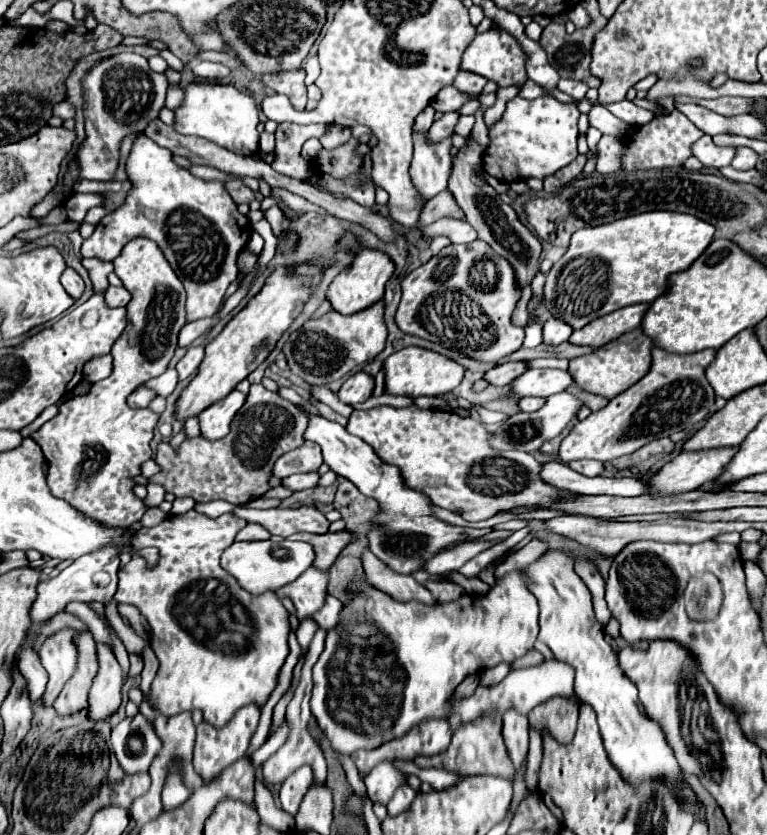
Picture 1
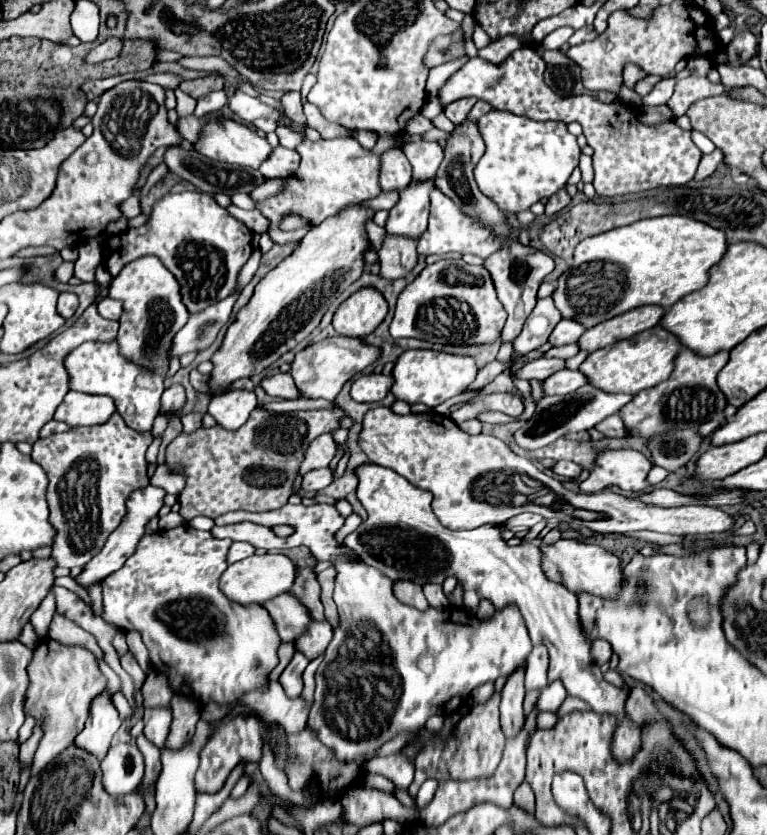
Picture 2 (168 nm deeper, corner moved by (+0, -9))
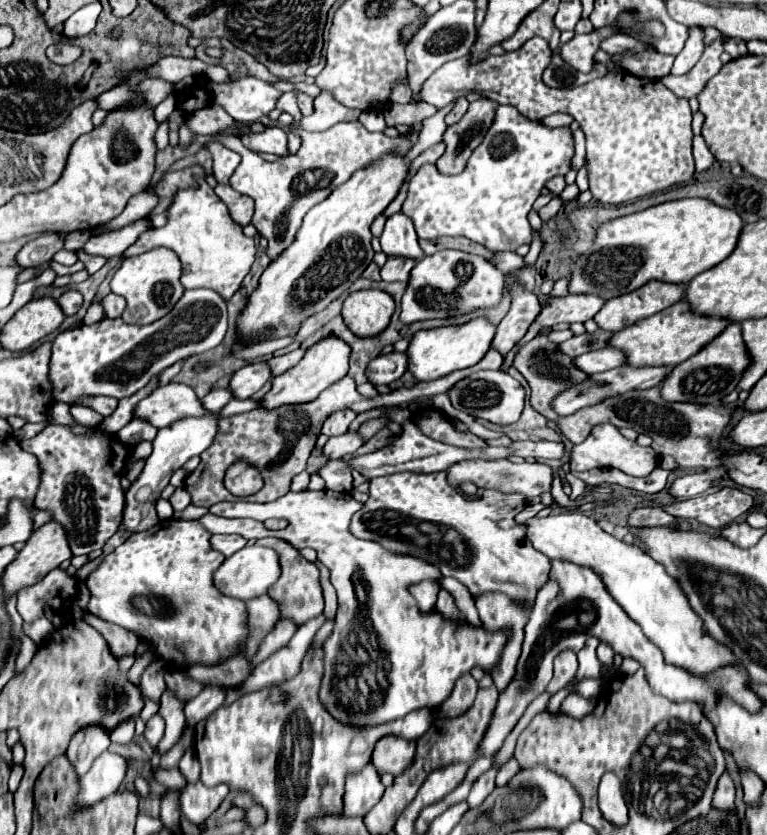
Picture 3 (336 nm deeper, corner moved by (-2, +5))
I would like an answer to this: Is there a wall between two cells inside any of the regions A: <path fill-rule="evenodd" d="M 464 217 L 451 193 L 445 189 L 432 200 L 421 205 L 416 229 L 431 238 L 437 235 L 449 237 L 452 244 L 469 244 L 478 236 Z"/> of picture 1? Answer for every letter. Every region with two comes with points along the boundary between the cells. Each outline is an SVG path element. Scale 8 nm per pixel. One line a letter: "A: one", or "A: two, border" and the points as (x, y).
A: two, border (463, 220), (441, 217), (420, 230)

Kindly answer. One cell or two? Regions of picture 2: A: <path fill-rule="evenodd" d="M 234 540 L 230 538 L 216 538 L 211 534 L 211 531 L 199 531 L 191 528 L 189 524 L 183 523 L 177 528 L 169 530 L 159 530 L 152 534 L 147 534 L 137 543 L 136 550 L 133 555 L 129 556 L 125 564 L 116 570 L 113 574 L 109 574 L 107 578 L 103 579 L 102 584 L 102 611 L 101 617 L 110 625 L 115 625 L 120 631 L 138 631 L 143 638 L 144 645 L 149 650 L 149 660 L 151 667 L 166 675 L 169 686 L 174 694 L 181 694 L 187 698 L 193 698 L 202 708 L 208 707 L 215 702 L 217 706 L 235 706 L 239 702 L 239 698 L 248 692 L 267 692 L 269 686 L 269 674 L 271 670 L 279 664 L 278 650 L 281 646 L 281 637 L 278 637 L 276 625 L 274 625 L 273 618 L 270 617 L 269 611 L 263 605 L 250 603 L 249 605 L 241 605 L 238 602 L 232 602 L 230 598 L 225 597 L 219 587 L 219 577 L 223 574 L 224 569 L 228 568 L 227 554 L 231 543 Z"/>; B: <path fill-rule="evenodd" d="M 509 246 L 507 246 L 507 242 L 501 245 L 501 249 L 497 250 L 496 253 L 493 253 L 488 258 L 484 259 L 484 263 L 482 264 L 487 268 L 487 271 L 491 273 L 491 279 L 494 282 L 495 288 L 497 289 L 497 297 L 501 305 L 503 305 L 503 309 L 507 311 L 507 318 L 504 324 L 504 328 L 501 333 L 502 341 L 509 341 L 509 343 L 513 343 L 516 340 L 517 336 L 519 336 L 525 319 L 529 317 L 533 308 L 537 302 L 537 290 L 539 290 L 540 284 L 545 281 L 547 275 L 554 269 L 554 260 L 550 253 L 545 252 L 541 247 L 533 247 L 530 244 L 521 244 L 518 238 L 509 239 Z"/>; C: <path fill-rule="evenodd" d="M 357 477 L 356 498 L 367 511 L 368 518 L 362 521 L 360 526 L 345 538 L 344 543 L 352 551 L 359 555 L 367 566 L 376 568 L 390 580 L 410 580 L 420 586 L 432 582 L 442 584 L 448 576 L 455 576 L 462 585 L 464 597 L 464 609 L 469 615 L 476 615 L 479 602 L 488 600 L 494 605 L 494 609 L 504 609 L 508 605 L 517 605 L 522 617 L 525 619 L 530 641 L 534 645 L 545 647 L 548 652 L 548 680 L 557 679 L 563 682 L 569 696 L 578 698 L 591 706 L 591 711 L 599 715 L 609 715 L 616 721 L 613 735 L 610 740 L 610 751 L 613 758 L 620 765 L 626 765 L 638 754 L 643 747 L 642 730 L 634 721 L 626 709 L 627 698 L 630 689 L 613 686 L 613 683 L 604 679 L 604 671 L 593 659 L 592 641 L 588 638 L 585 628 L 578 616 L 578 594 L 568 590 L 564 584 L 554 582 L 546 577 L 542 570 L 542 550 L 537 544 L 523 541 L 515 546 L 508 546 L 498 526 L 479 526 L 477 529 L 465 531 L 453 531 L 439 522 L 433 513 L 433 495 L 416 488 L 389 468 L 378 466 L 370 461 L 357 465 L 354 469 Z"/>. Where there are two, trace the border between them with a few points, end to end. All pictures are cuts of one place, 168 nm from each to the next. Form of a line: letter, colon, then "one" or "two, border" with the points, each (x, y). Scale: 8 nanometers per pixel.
A: one
B: one
C: one

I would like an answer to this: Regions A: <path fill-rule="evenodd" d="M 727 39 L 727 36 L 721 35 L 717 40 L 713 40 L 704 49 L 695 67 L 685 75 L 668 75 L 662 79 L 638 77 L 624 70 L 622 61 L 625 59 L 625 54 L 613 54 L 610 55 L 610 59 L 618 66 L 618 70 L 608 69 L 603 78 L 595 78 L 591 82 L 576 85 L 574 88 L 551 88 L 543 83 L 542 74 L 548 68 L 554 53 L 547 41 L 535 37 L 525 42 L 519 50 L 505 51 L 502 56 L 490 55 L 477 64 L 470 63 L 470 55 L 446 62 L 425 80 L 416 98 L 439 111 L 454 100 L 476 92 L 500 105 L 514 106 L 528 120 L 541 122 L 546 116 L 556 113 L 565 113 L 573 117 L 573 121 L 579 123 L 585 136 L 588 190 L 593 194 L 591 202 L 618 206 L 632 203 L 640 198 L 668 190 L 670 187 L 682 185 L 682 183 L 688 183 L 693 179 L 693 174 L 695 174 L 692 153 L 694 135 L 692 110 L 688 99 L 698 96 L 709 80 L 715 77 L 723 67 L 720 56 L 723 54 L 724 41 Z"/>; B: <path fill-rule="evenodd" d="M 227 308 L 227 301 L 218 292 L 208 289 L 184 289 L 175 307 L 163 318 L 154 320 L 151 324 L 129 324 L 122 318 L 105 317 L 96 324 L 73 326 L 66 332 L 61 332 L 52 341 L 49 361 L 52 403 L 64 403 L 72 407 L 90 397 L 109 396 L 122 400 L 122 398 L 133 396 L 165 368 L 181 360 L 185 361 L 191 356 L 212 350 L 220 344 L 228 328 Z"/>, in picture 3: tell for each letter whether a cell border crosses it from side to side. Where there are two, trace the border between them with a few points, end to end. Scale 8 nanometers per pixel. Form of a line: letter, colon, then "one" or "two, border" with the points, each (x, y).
A: two, border (662, 79), (676, 95), (687, 99)
B: one

